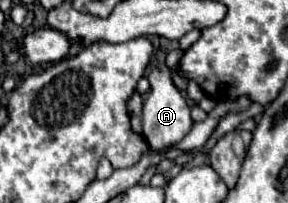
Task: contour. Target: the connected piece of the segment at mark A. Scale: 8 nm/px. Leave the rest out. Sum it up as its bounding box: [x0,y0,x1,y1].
[141,66,193,148]

